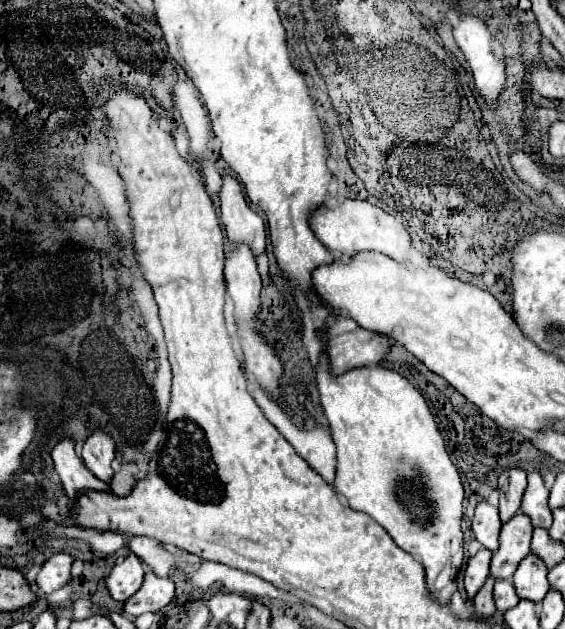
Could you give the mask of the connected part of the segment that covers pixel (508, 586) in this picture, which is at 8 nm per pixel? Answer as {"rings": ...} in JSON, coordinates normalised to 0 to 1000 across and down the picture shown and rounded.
{"rings":[[[880,921],[876,936],[873,936],[873,952],[876,952],[880,968],[890,971],[890,975],[919,959],[919,946],[912,943],[908,927],[897,924],[897,921]]]}

